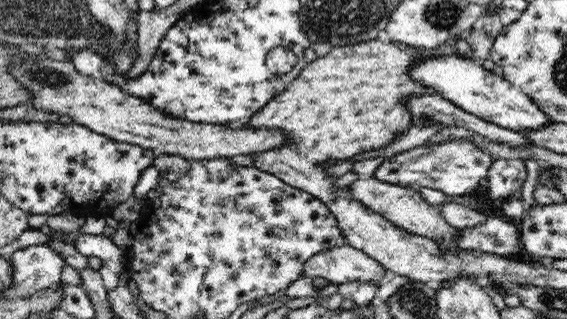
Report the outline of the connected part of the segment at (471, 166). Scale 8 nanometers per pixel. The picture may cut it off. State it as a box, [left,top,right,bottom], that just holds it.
[372,138,493,196]

